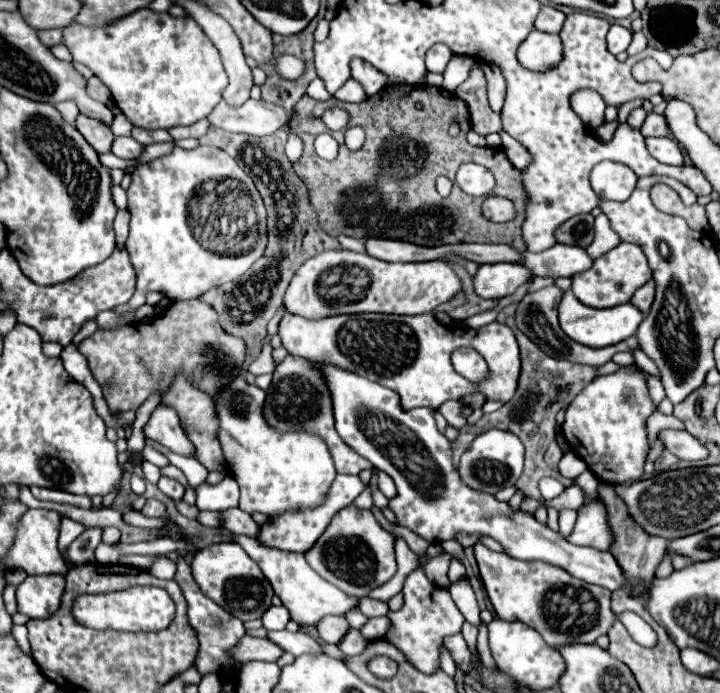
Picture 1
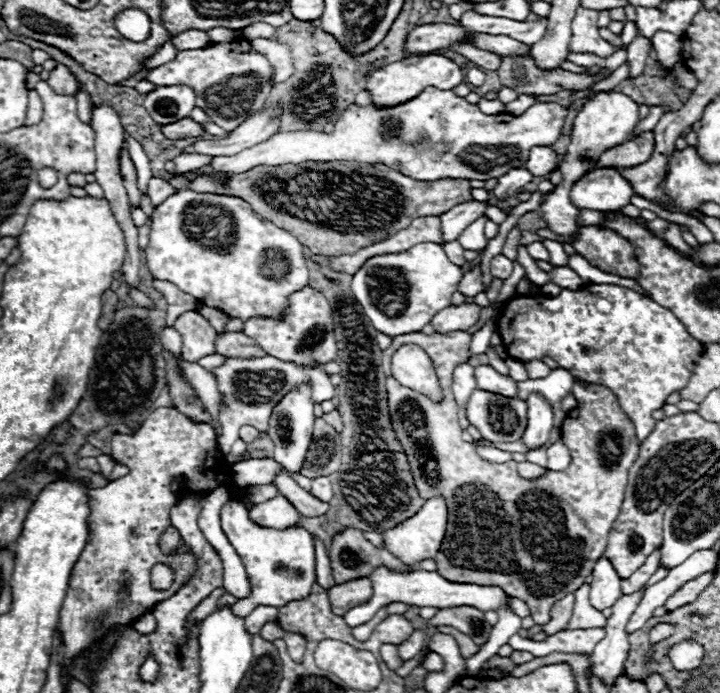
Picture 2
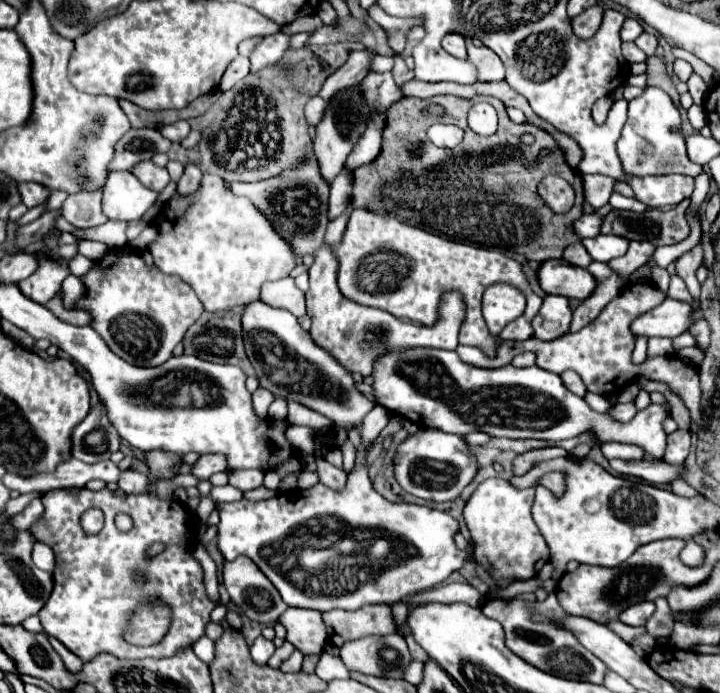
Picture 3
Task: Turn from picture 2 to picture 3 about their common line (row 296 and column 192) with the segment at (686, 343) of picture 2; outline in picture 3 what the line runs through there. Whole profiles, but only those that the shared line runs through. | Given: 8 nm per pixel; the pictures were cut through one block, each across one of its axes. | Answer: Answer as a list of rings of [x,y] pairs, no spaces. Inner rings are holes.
[[[148,450],[144,452],[144,464],[148,466],[148,486],[140,494],[126,494],[122,490],[108,490],[102,488],[98,492],[88,490],[88,488],[76,488],[76,490],[52,490],[42,496],[44,504],[44,514],[30,526],[30,534],[52,546],[56,554],[56,568],[54,568],[54,590],[46,602],[46,606],[40,610],[40,622],[42,628],[48,636],[54,636],[60,640],[70,652],[74,652],[82,662],[90,662],[98,654],[112,654],[116,658],[126,658],[126,660],[140,660],[140,658],[170,658],[176,656],[178,652],[192,648],[196,640],[204,636],[206,624],[210,622],[212,610],[218,606],[218,602],[210,600],[206,586],[204,586],[204,574],[200,562],[192,556],[192,548],[198,542],[194,538],[194,528],[196,528],[196,518],[184,508],[180,500],[176,500],[172,494],[168,498],[160,498],[154,482],[156,480],[172,480],[178,470],[176,466],[182,464],[180,454],[172,454],[166,450]],[[88,508],[100,508],[104,512],[104,528],[98,534],[86,534],[82,530],[80,518]],[[116,514],[130,514],[134,526],[130,532],[122,532],[116,528],[114,518]],[[152,542],[164,542],[166,548],[160,556],[156,558],[146,558],[146,546]],[[135,573],[142,573],[145,577],[143,583],[135,579]],[[144,602],[164,604],[170,608],[172,622],[166,632],[166,636],[160,640],[160,644],[142,648],[128,644],[124,640],[124,632],[129,625],[131,616],[136,608]]]

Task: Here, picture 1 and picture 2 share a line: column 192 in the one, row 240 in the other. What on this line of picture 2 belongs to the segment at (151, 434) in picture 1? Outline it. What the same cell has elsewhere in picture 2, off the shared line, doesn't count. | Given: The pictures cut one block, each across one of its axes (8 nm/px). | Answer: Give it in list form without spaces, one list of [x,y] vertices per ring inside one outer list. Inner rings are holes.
[[[468,200],[464,204],[458,204],[458,206],[450,208],[446,214],[442,214],[442,230],[444,230],[446,242],[458,240],[462,230],[468,224],[472,224],[476,218],[480,218],[486,208],[488,208],[488,202]]]

